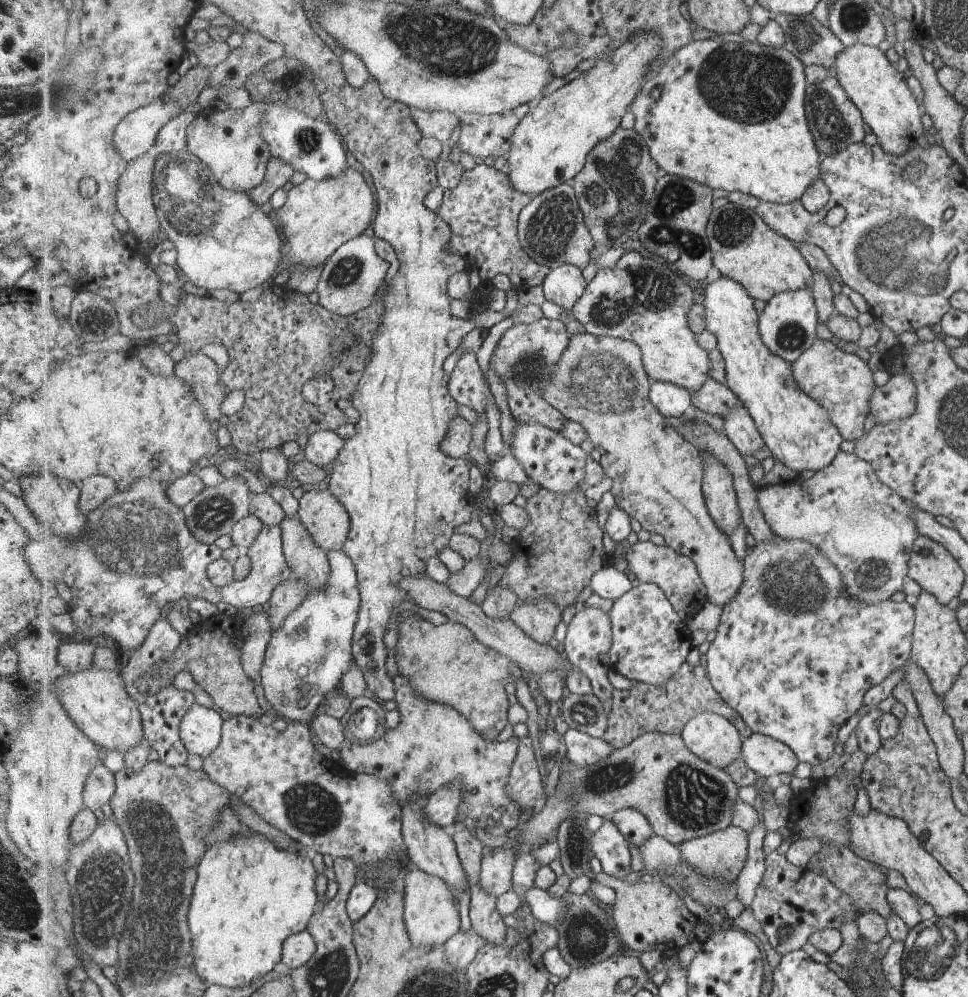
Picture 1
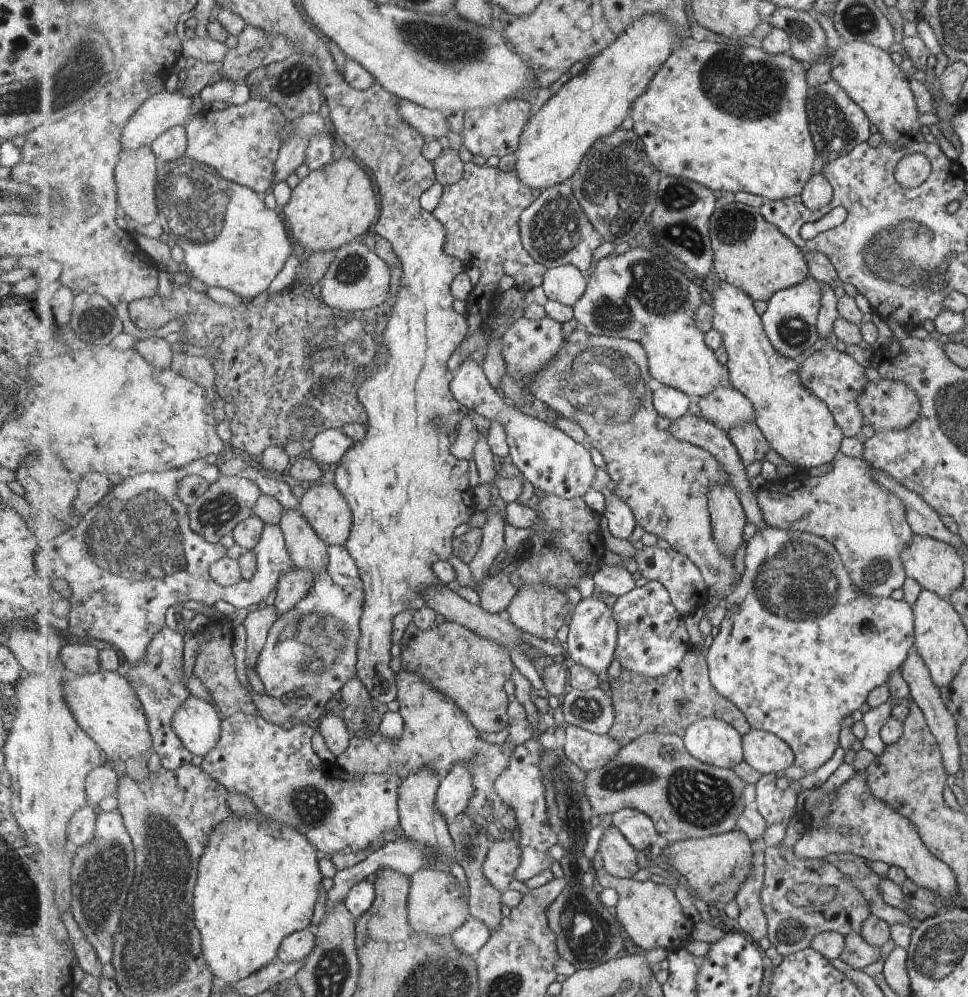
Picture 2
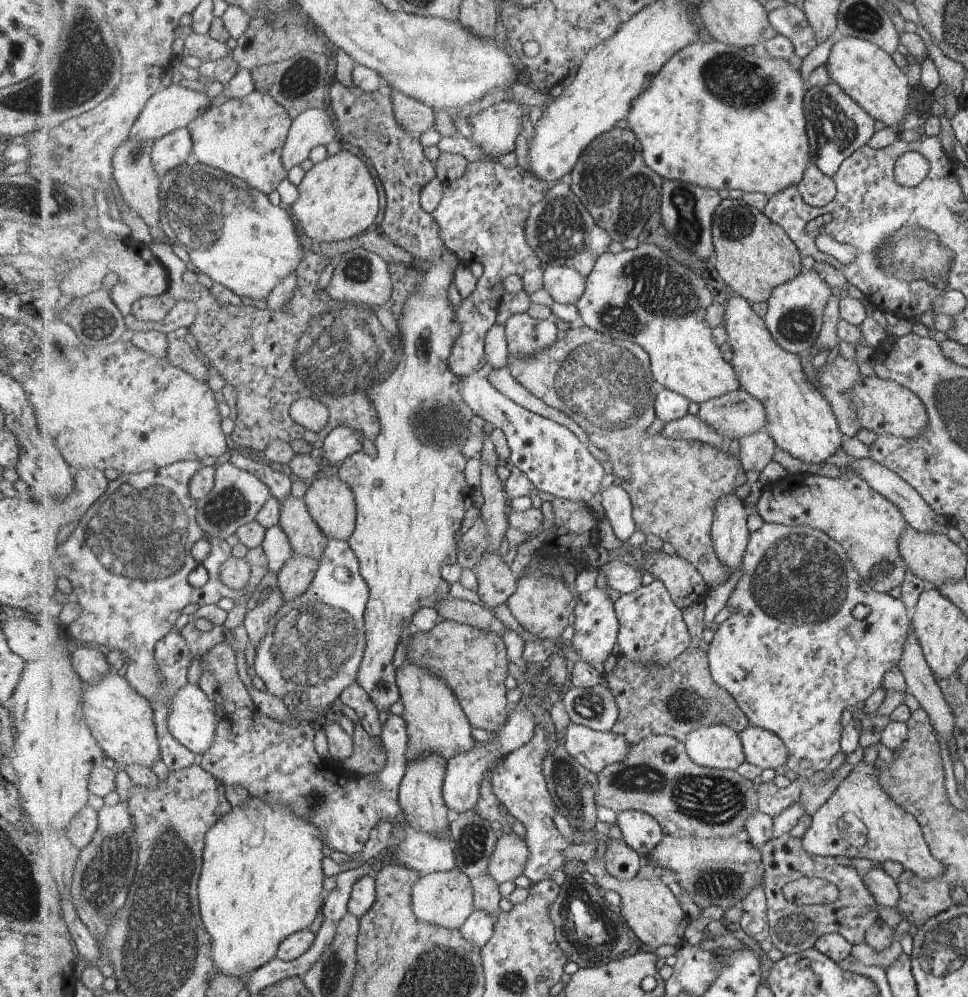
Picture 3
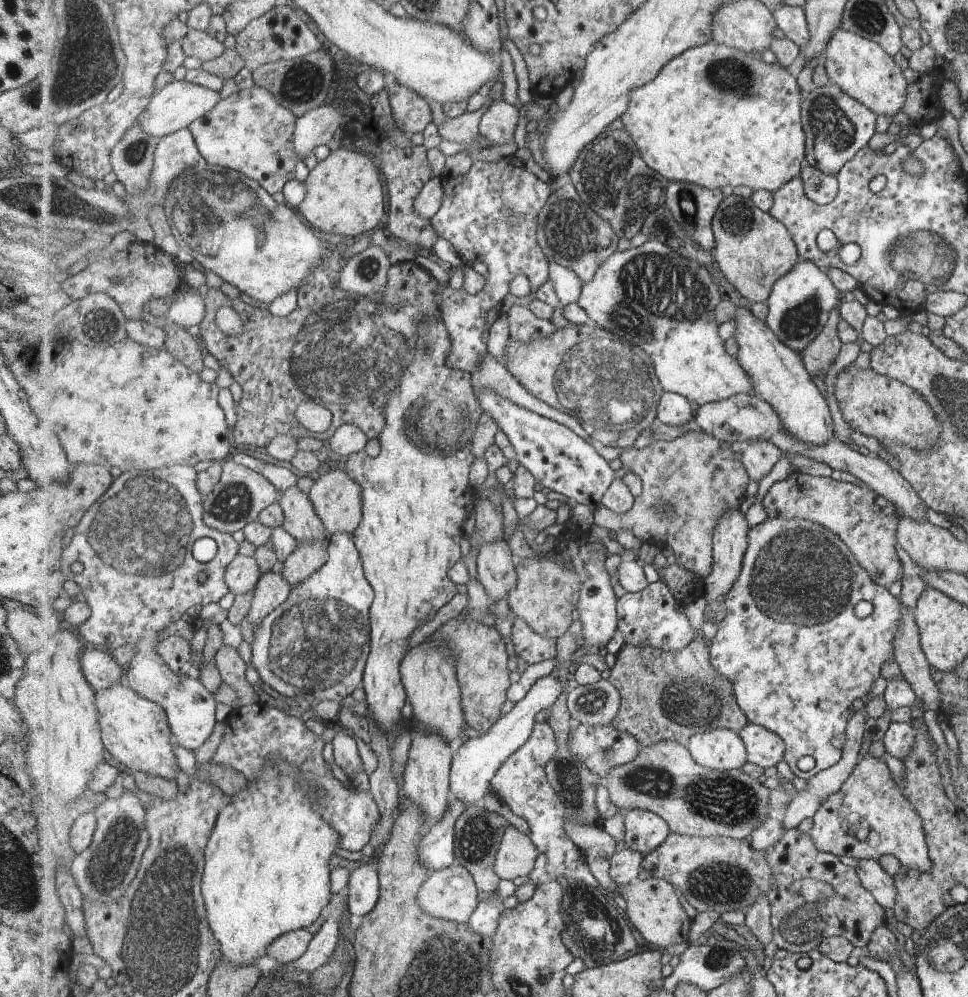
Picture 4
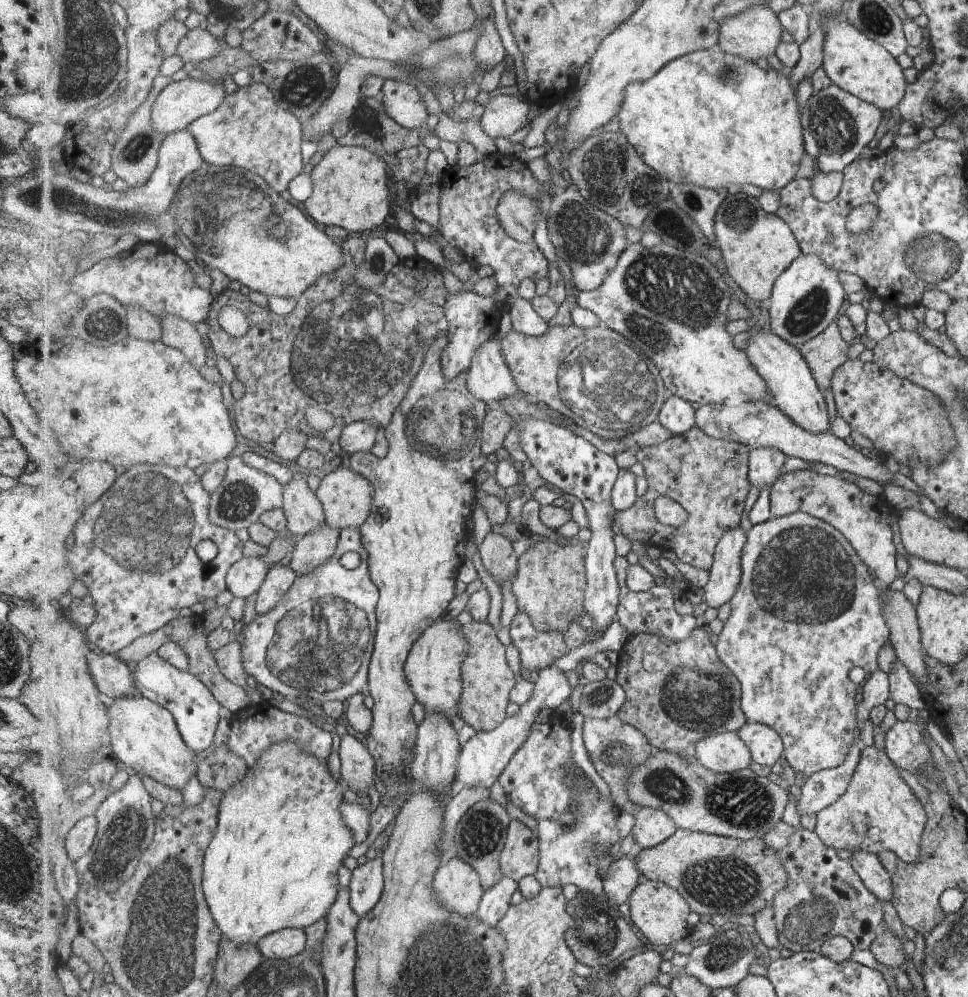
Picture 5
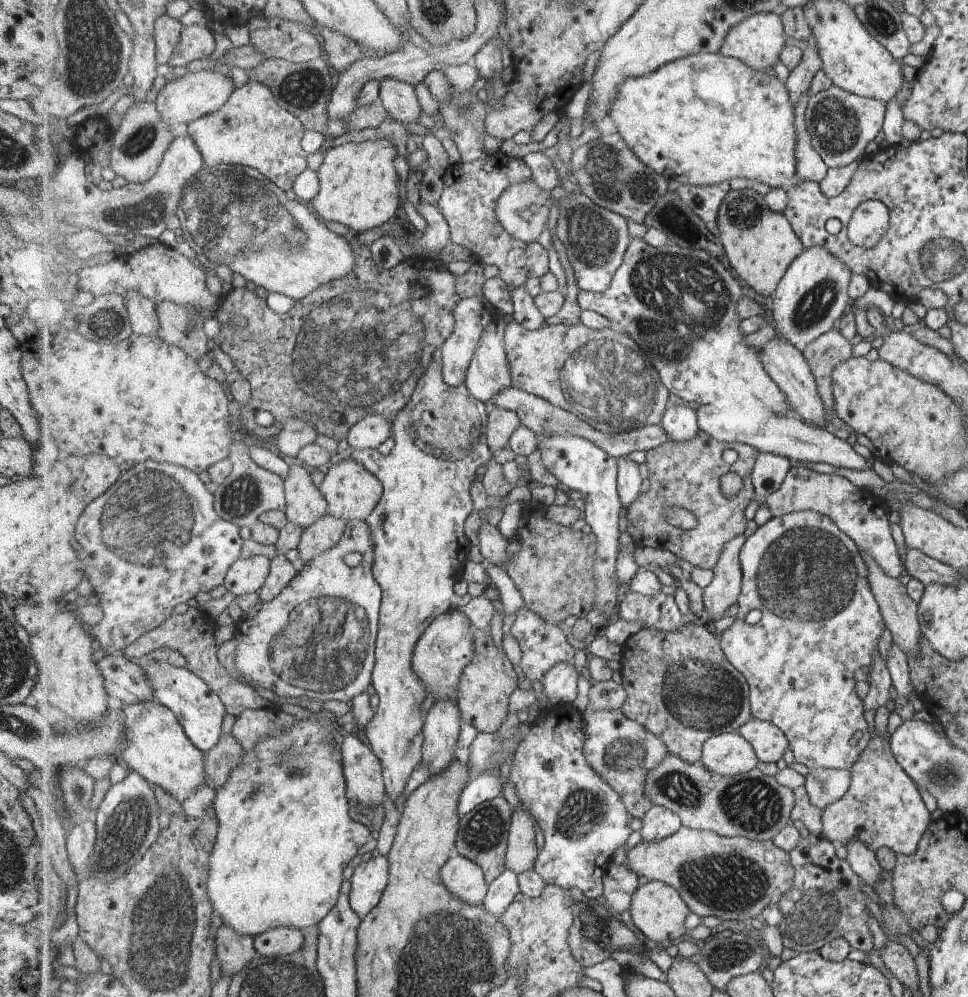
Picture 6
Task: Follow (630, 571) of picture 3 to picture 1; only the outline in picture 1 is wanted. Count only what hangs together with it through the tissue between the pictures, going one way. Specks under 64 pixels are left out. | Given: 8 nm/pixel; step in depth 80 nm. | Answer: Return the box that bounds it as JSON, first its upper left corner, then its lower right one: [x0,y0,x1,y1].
[591,566,633,601]

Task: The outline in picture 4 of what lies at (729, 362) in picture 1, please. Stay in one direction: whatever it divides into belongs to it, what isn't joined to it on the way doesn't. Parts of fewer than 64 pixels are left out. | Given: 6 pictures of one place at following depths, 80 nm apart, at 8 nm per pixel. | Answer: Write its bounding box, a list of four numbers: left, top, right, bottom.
[735,308,835,445]

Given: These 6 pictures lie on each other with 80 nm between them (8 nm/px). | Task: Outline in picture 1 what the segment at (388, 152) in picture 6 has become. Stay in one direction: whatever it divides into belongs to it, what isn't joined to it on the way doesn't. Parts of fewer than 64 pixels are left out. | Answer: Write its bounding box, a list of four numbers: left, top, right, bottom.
[277,167,375,272]

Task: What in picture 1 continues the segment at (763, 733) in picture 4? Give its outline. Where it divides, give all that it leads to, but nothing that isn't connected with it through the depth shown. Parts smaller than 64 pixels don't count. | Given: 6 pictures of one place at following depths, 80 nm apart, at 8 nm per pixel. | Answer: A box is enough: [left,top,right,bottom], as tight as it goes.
[742,733,799,777]

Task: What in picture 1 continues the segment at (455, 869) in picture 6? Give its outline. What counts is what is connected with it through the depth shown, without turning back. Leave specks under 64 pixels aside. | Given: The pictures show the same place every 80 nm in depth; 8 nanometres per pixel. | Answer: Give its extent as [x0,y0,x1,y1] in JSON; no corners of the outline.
[401,867,461,948]

